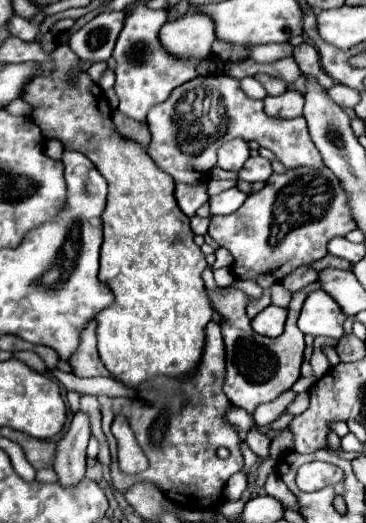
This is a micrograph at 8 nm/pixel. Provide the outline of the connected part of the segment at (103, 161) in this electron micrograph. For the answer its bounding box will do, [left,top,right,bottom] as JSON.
[22,70,212,388]

